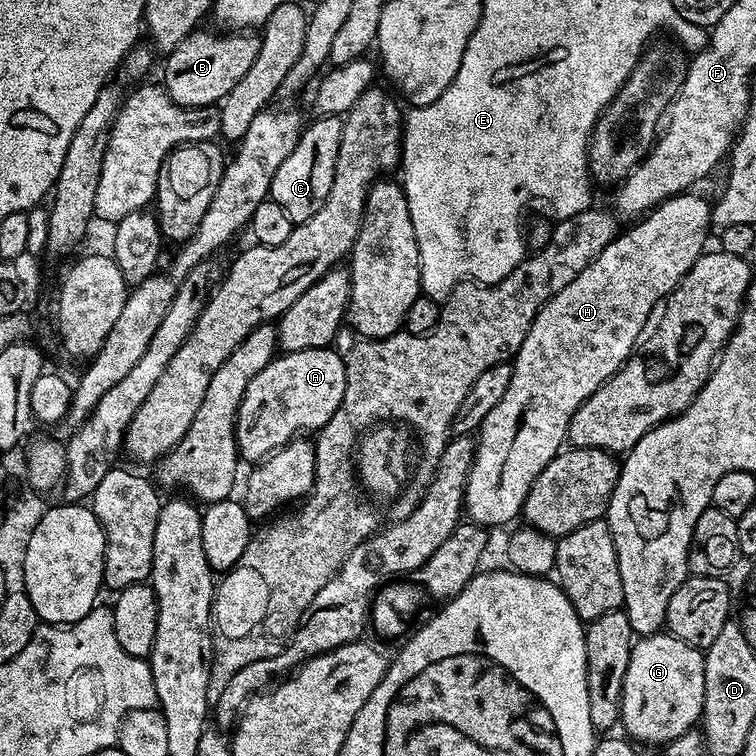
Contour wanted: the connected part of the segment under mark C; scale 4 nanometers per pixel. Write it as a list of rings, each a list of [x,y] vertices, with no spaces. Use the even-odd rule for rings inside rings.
[[[320,116],[312,125],[300,133],[300,141],[294,146],[290,158],[278,166],[272,179],[270,199],[278,202],[286,214],[290,214],[293,225],[314,218],[330,194],[330,182],[334,182],[334,166],[338,162],[338,146],[342,138],[342,120],[339,116]]]

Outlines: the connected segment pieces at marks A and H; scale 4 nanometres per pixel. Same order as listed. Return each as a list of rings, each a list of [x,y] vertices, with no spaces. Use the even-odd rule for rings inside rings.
[[[329,346],[285,352],[254,374],[236,415],[236,450],[241,461],[259,462],[301,434],[315,433],[330,422],[346,390],[346,360],[334,349]]]
[[[685,190],[679,196],[664,200],[643,218],[637,219],[633,228],[625,232],[623,229],[602,254],[598,254],[598,258],[594,258],[586,270],[566,286],[566,290],[558,290],[550,302],[542,305],[526,334],[526,342],[522,342],[511,361],[510,387],[506,394],[502,394],[502,402],[486,414],[475,437],[476,453],[464,491],[464,512],[471,523],[485,526],[508,524],[523,513],[526,494],[534,478],[538,478],[544,467],[565,447],[570,418],[578,406],[582,406],[594,390],[601,388],[628,361],[645,335],[644,323],[655,310],[656,303],[658,308],[661,302],[667,301],[680,279],[705,251],[712,210],[709,201],[694,193]]]

